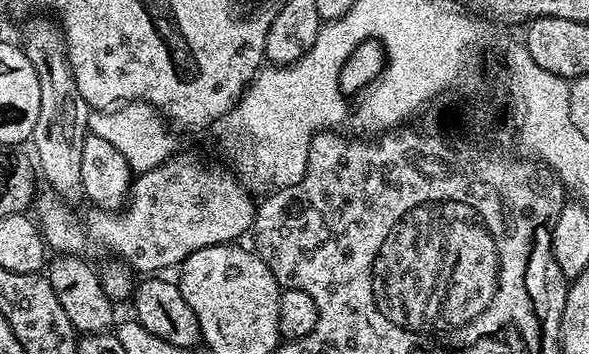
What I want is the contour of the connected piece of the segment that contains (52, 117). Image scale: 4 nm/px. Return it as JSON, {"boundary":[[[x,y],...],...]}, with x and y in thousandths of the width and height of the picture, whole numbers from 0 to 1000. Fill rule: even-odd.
{"boundary":[[[61,45],[41,79],[41,155],[58,181],[71,249],[71,294],[65,305],[65,350],[51,412],[61,421],[59,455],[66,489],[83,514],[87,534],[104,554],[131,545],[139,508],[139,412],[149,393],[153,305],[132,260],[132,237],[115,178],[115,136],[109,127],[109,90],[93,59],[78,45]],[[68,455],[68,469],[66,458]],[[70,480],[70,483],[68,483]]]}

